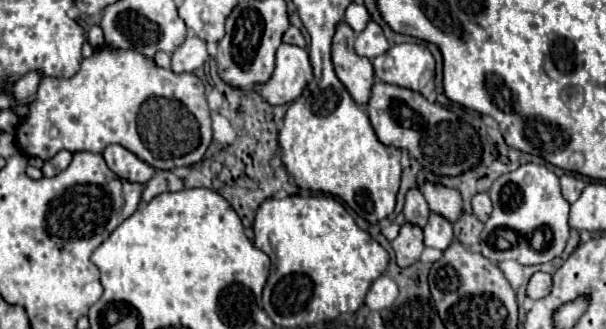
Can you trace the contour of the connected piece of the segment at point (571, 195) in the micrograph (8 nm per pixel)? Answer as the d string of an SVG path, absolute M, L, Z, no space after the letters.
M564 174L562 178L560 178L560 186L562 186L562 194L564 194L564 198L570 202L570 204L574 204L578 198L580 198L580 194L582 194L582 190L584 190L584 180L580 180L580 178L576 178L576 176L572 176L572 174Z

